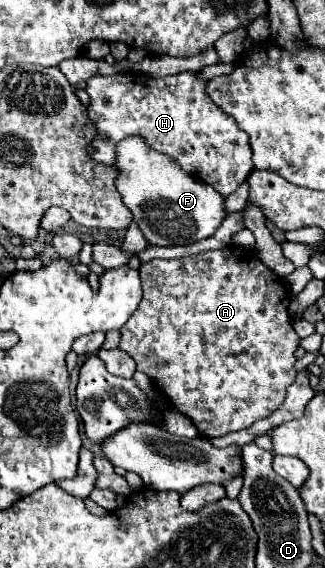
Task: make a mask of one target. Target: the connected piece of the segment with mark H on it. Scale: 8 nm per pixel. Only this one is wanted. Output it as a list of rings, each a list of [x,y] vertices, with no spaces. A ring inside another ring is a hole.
[[[116,73],[110,77],[98,75],[88,79],[86,91],[92,99],[88,107],[88,115],[98,127],[98,139],[94,141],[94,145],[90,145],[90,155],[94,157],[94,161],[114,165],[114,145],[122,137],[140,135],[146,139],[148,145],[152,145],[152,149],[158,149],[160,153],[170,155],[188,175],[200,181],[206,181],[208,185],[218,189],[218,193],[222,193],[224,197],[230,195],[234,189],[238,189],[240,183],[246,181],[246,177],[254,169],[252,149],[248,145],[248,135],[242,129],[238,129],[238,125],[234,125],[234,121],[230,121],[226,113],[222,113],[206,97],[204,87],[206,87],[206,81],[200,81],[196,73],[180,73],[166,79],[152,79],[152,77],[132,75],[132,73]]]

